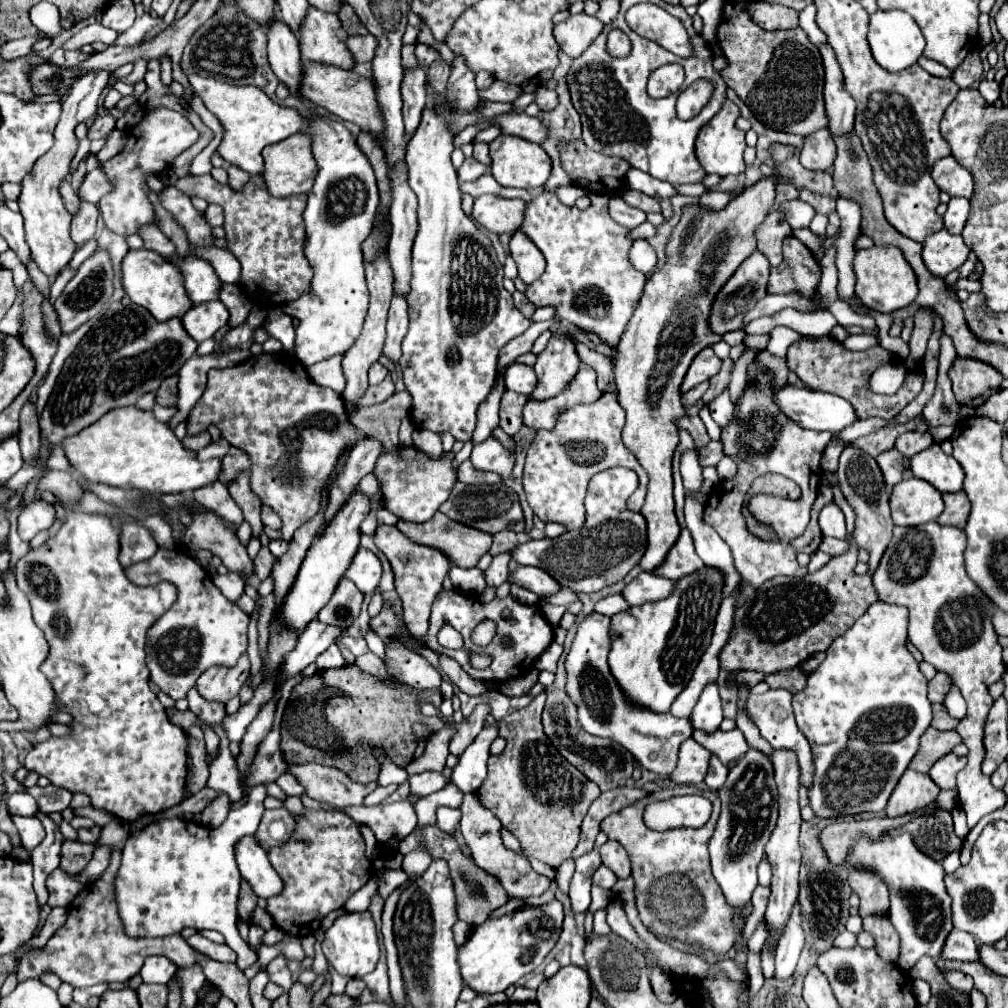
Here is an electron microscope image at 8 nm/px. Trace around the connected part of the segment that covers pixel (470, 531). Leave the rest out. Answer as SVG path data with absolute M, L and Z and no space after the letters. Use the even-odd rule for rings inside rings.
M437 512L427 522L407 522L407 520L399 520L397 522L397 528L407 538L411 538L415 544L423 544L423 546L429 546L429 548L439 548L439 552L443 552L453 562L453 566L459 566L459 568L475 568L477 562L481 560L481 556L485 552L489 552L491 540L493 540L491 534L481 532L481 530L475 530L475 528L465 526L465 524L459 524L459 522L447 518L441 512Z

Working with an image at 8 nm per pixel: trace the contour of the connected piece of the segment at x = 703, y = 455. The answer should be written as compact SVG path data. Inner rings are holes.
M709 442L705 448L701 448L699 452L699 462L703 466L715 466L719 460L723 458L723 446L721 442Z

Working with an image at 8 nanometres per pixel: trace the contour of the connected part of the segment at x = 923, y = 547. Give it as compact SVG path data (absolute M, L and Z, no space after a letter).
M927 522L913 528L895 526L893 538L873 574L873 584L879 592L879 600L899 604L909 610L909 640L923 654L925 662L933 664L937 672L947 672L957 688L961 688L967 700L967 716L959 722L957 732L963 744L969 748L967 766L957 774L959 806L967 814L967 826L973 828L983 816L1001 808L1007 800L1005 792L995 790L989 776L981 774L983 762L983 724L987 720L993 698L989 696L989 684L1001 680L1005 662L1001 658L1003 648L997 642L997 634L991 624L991 614L997 610L975 582L967 576L963 564L965 532L955 526L939 526Z

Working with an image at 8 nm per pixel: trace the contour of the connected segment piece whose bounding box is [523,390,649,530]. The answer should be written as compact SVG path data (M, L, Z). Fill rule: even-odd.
M617 390L603 392L595 404L577 404L563 412L551 430L539 430L531 442L523 470L523 490L535 516L543 522L561 522L569 530L585 524L583 498L591 476L613 466L625 466L637 473L639 485L629 498L629 510L639 512L647 494L649 478L633 452L621 440L625 412L619 406Z

